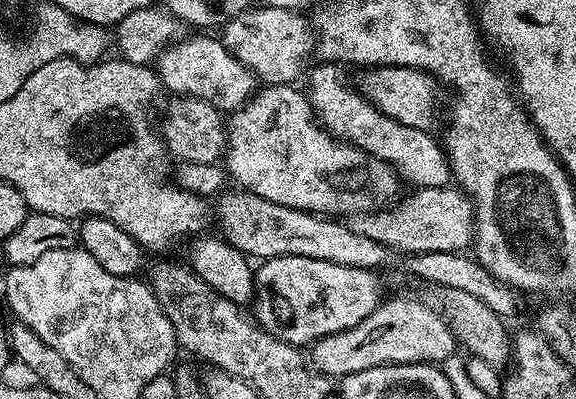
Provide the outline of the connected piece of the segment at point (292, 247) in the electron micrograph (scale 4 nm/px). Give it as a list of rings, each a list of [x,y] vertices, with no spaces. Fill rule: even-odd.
[[[235,190],[224,191],[216,200],[221,199],[214,203],[214,211],[220,214],[223,238],[253,260],[263,261],[283,255],[314,257],[315,260],[334,261],[347,267],[375,270],[390,256],[386,246],[366,238],[357,230],[348,229],[338,223],[339,220],[266,201],[252,191]]]

